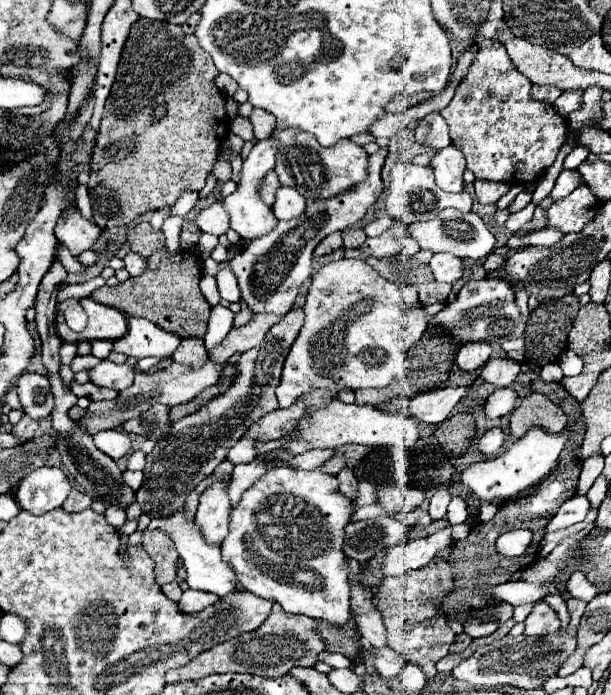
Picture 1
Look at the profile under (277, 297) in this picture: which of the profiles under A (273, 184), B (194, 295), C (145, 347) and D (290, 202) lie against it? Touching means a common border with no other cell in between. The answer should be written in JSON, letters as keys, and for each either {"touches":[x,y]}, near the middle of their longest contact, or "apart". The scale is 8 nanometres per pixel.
{"A":"apart","B":"apart","C":"apart","D":{"touches":[297,216]}}

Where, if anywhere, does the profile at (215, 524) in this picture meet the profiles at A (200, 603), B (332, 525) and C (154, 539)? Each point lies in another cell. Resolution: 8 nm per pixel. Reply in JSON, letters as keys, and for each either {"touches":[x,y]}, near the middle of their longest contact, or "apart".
{"A":"apart","B":{"touches":[228,526]},"C":"apart"}

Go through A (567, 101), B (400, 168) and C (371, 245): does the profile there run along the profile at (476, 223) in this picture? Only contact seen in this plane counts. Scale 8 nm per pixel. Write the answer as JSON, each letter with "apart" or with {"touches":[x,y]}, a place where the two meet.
{"A":"apart","B":{"touches":[439,213]},"C":{"touches":[413,237]}}

